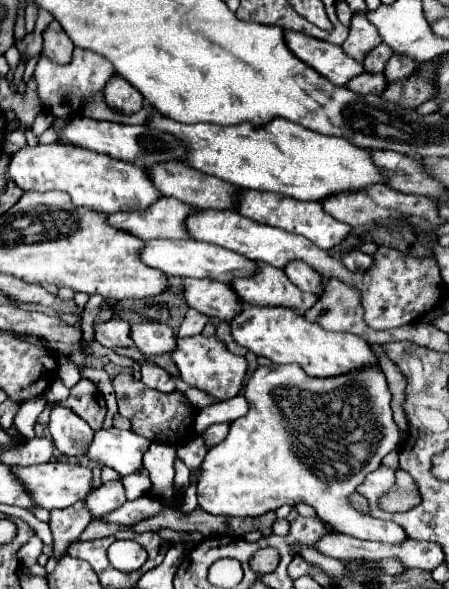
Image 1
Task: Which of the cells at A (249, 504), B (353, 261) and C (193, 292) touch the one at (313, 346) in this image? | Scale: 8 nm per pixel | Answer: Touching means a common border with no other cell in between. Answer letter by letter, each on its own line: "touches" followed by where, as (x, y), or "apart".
A: touches (323, 376)
B: apart
C: touches (237, 314)

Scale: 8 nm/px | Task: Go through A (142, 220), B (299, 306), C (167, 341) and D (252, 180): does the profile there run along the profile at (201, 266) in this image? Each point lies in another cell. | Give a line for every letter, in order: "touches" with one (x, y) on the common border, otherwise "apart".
A: touches (166, 238)
B: touches (245, 276)
C: apart
D: apart

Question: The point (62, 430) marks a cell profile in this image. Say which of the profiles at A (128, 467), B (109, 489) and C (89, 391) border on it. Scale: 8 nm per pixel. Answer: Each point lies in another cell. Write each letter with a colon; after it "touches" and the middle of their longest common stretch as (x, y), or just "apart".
A: touches (89, 444)
B: apart
C: touches (78, 415)

